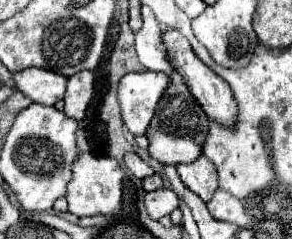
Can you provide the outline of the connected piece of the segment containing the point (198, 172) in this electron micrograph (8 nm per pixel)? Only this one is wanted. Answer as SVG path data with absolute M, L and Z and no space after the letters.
M205 155L197 157L189 165L177 165L177 173L179 173L181 181L185 183L185 187L189 191L193 191L195 195L199 195L205 203L213 197L213 193L217 189L217 171L215 171L213 163L209 159L205 159Z

